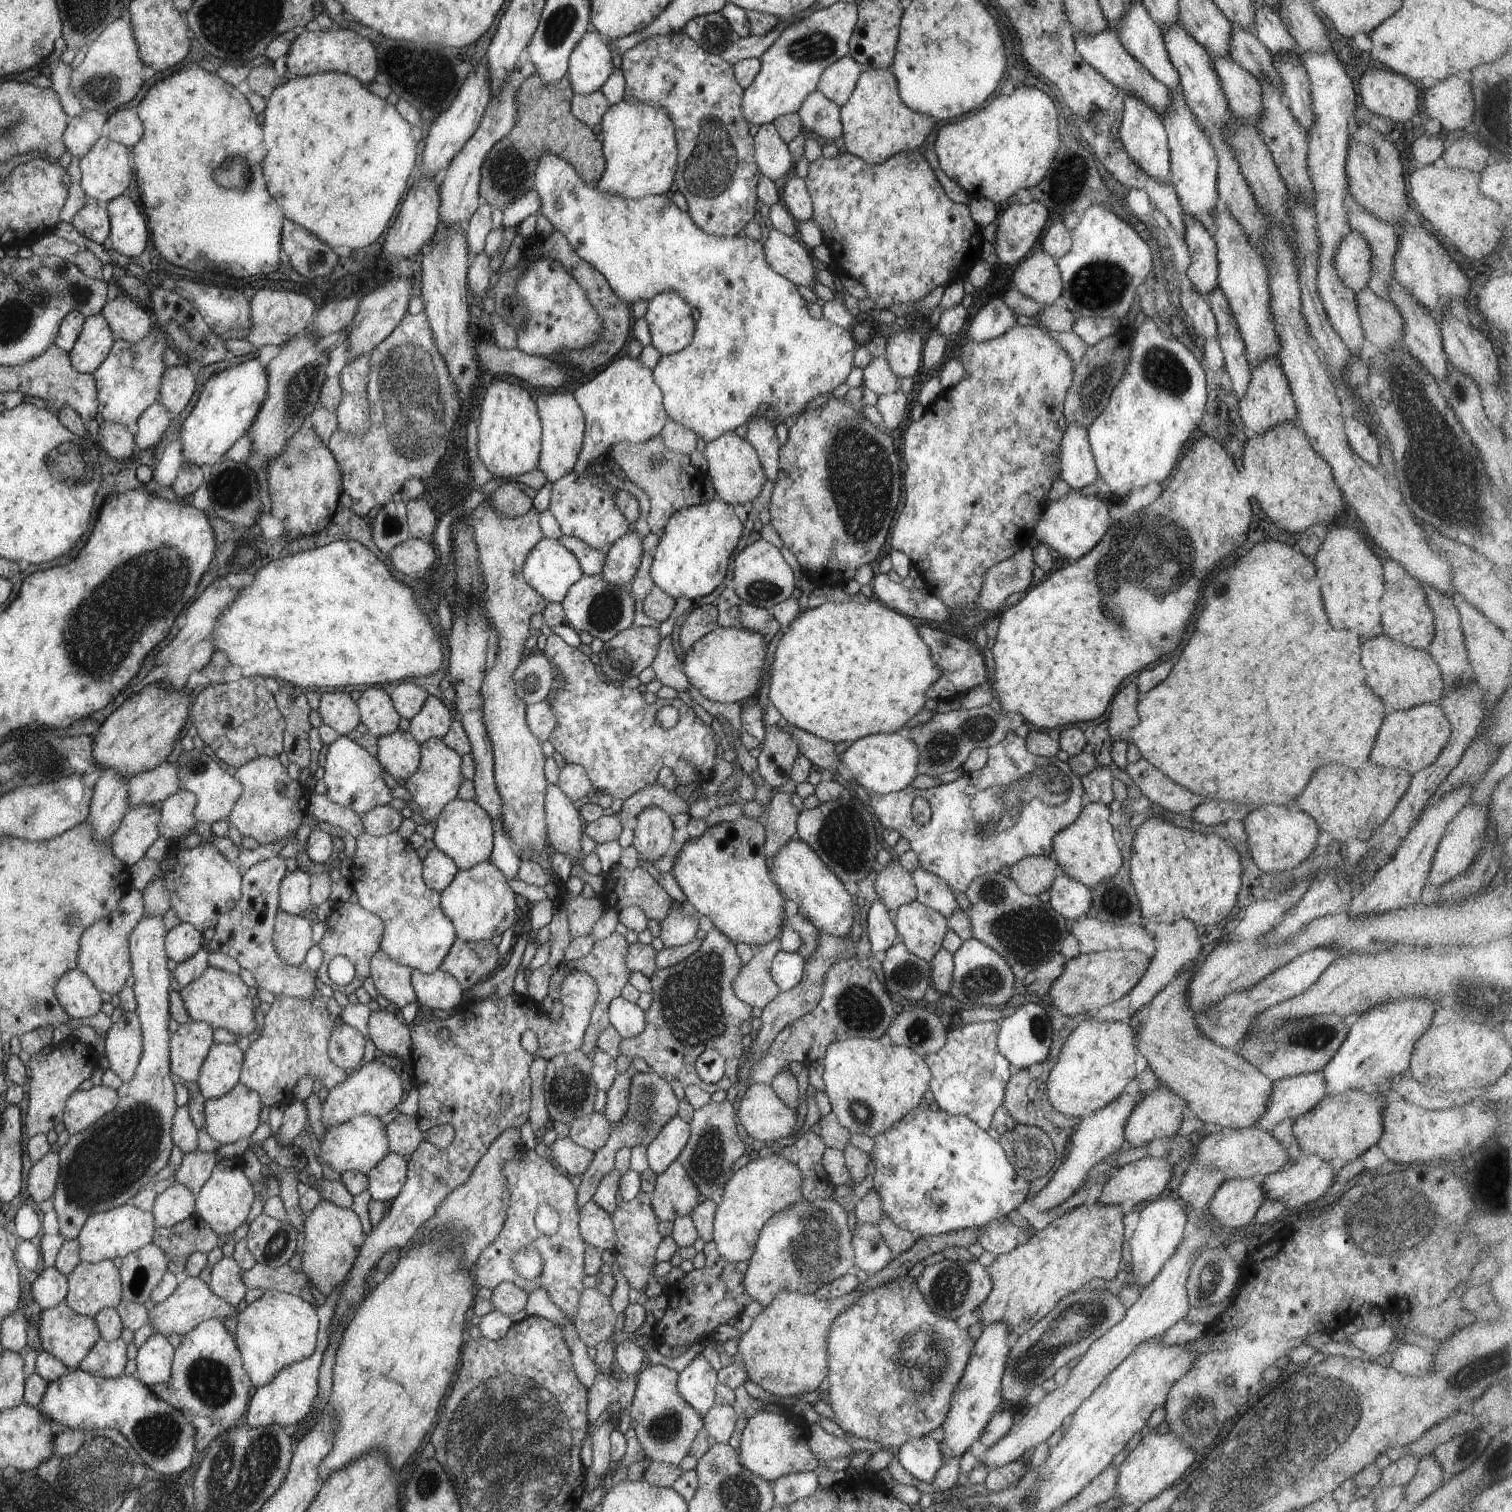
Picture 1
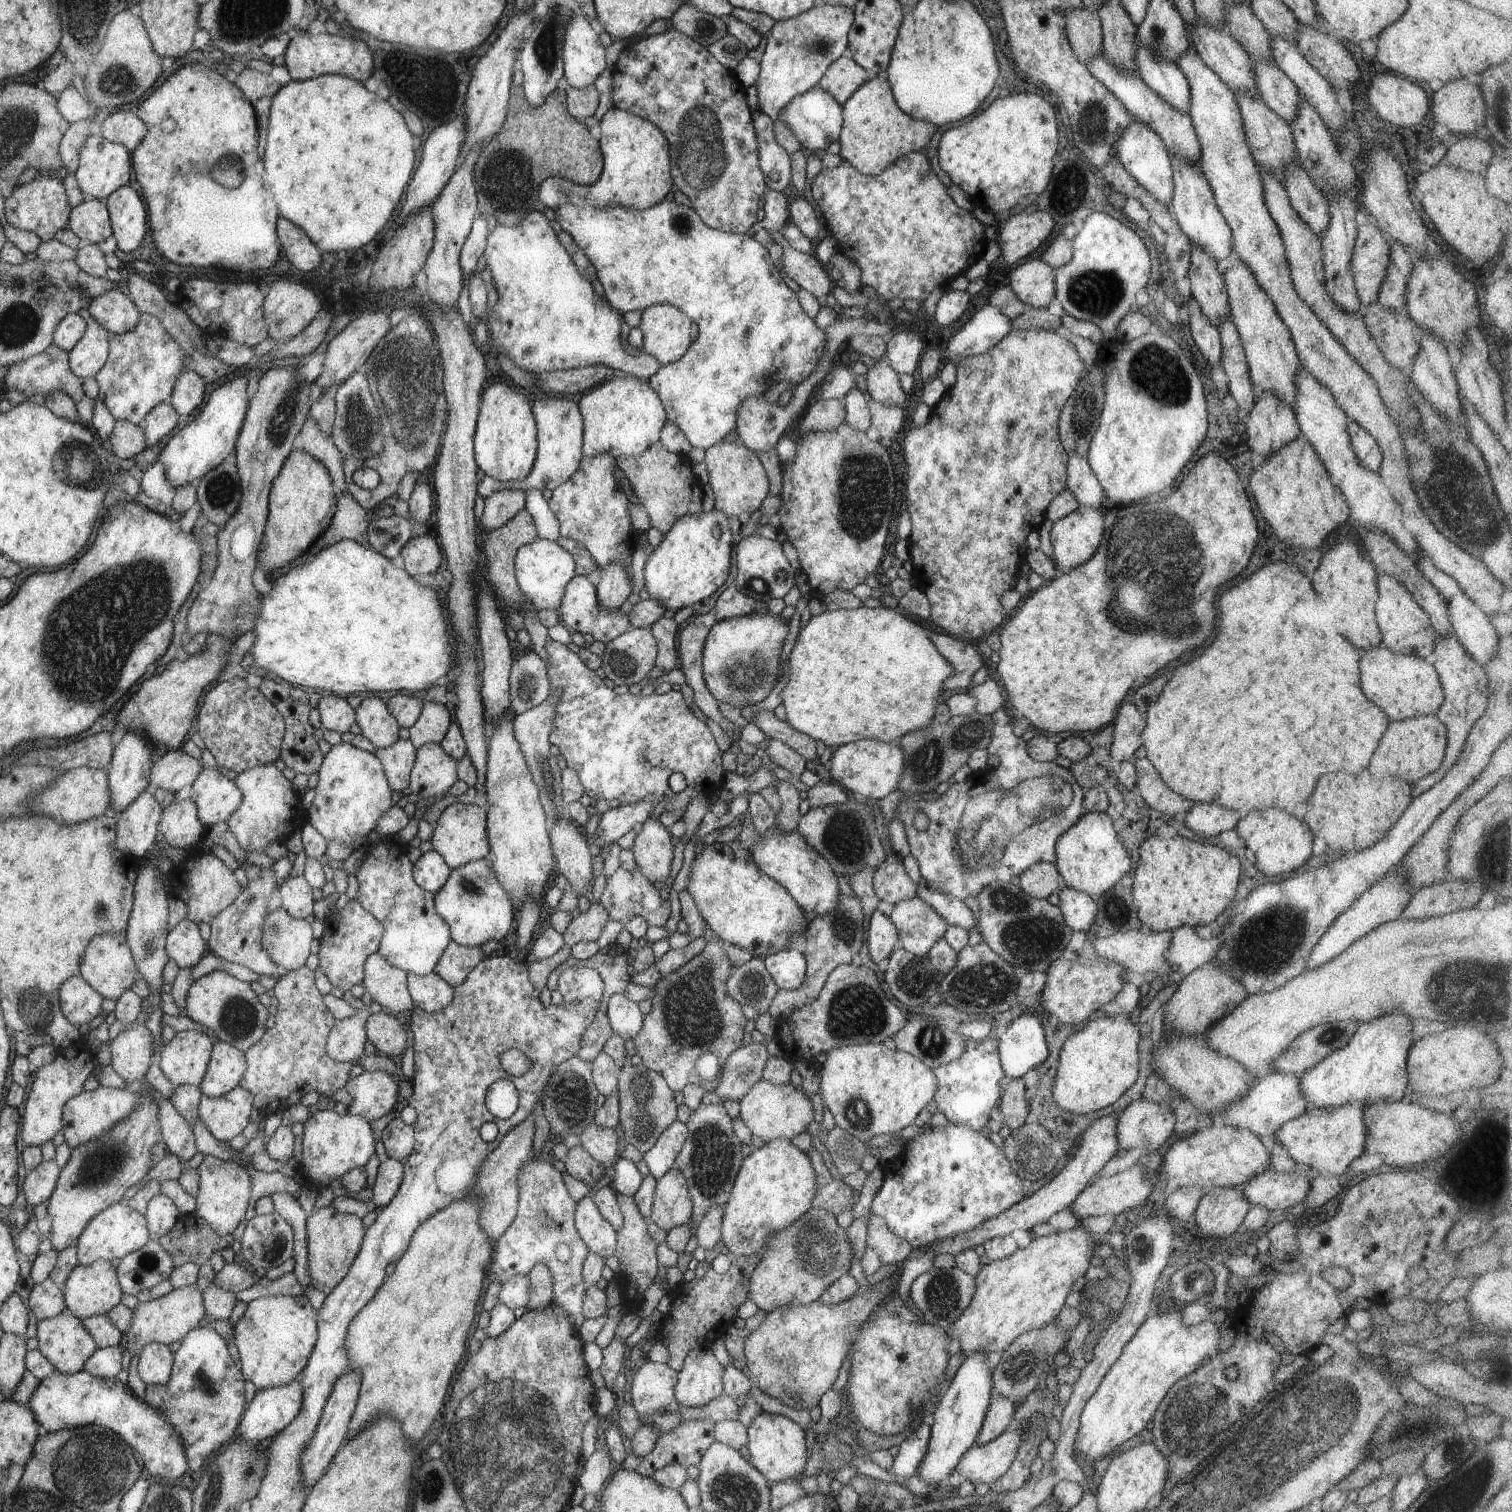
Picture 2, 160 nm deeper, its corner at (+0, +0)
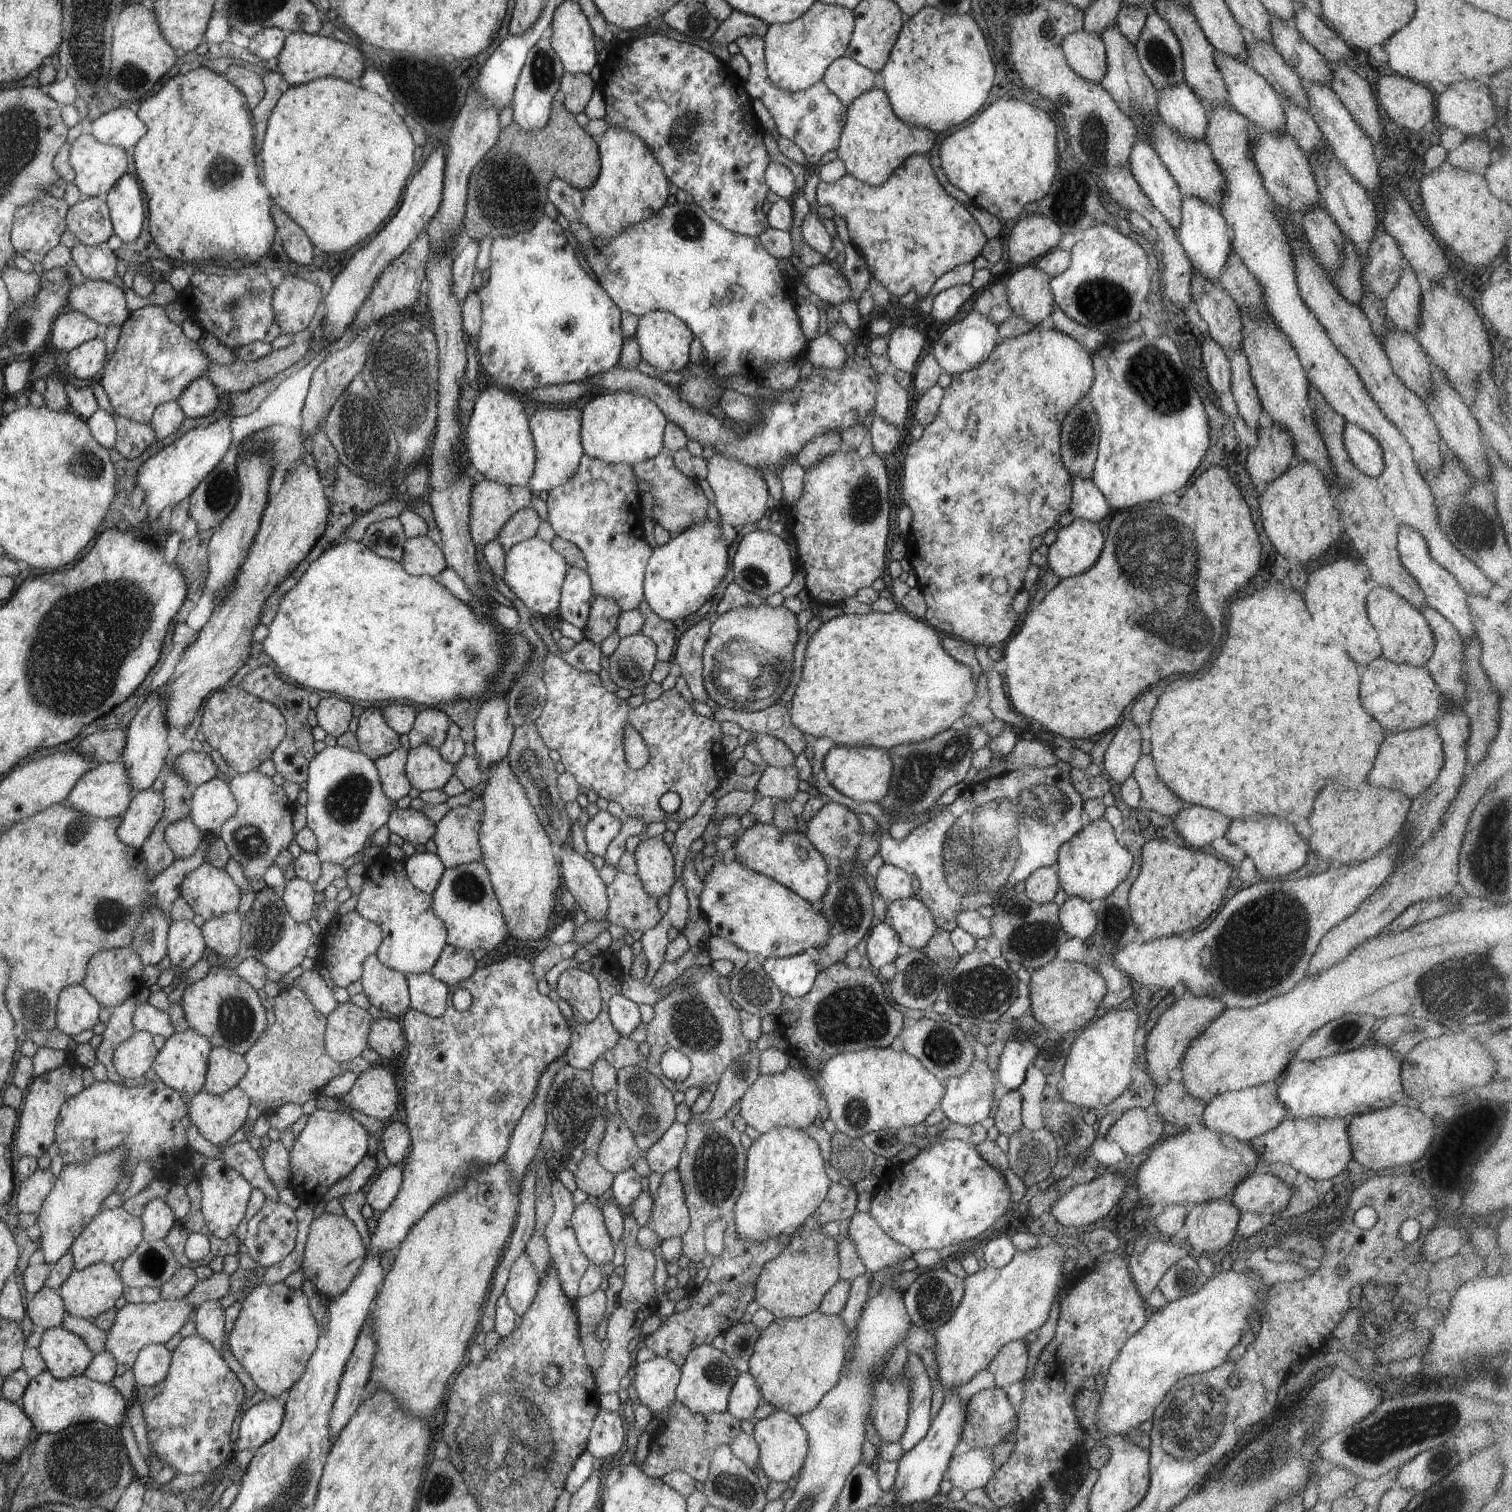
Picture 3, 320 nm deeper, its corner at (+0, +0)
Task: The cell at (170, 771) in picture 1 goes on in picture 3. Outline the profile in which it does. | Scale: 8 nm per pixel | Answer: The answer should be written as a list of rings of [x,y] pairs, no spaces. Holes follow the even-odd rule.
[[[184,751],[176,760],[172,760],[175,769],[187,780],[187,783],[200,786],[212,780],[219,773],[214,759],[205,752]]]

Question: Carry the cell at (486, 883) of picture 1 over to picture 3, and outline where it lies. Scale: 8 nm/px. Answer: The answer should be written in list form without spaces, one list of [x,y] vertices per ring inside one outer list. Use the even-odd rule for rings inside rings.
[[[481,861],[446,868],[437,890],[430,895],[434,914],[447,928],[448,946],[470,951],[480,948],[489,953],[504,940],[507,922],[491,885],[489,872]]]

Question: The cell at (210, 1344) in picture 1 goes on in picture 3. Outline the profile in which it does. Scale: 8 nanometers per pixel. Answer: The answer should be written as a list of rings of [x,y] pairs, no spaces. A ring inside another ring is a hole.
[[[200,1335],[182,1339],[173,1353],[173,1364],[166,1378],[156,1386],[139,1387],[137,1390],[136,1401],[142,1408],[146,1422],[149,1448],[152,1454],[172,1466],[178,1475],[210,1474],[218,1471],[218,1466],[222,1466],[222,1462],[228,1462],[228,1458],[232,1456],[230,1428],[244,1400],[244,1386],[228,1368],[228,1364],[220,1356],[220,1350]]]

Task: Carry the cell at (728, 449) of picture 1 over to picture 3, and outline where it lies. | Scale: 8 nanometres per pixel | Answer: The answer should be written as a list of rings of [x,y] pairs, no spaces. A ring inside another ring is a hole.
[[[714,453],[707,460],[707,480],[714,491],[714,504],[719,511],[722,524],[735,528],[744,524],[756,524],[764,519],[768,510],[768,491],[763,474],[757,468],[746,466],[741,462]]]

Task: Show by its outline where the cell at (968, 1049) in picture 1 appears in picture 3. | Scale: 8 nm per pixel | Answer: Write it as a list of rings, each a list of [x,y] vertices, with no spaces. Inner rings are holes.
[[[975,1056],[970,1068],[965,1073],[960,1074],[958,1077],[950,1077],[944,1083],[945,1093],[942,1097],[940,1108],[946,1118],[951,1120],[952,1123],[968,1126],[981,1123],[988,1118],[993,1103],[994,1079],[996,1079],[996,1071],[995,1074],[992,1074],[990,1068],[988,1068],[988,1060],[987,1062],[982,1062]]]

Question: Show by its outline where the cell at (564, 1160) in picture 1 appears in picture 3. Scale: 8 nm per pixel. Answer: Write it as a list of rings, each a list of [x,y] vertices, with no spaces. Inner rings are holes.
[[[596,1155],[584,1156],[577,1166],[578,1172],[574,1175],[577,1188],[586,1192],[590,1199],[598,1202],[602,1194],[613,1186],[615,1174],[607,1170]]]

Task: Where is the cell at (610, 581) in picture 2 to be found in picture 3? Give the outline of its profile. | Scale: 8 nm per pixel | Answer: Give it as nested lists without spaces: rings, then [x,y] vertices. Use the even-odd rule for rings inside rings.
[[[596,596],[596,600],[589,610],[585,629],[582,630],[585,639],[600,647],[606,639],[615,634],[617,620],[621,613],[620,605],[616,601]]]

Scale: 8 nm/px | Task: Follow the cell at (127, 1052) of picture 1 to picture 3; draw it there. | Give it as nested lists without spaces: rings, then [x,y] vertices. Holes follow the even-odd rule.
[[[135,1031],[134,1036],[123,1042],[113,1054],[116,1072],[123,1080],[134,1080],[148,1072],[148,1068],[156,1062],[157,1052],[152,1033]]]

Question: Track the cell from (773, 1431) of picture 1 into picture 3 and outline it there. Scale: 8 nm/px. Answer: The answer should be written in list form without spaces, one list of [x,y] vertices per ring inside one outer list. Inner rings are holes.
[[[774,1411],[768,1417],[754,1421],[754,1435],[759,1446],[759,1466],[770,1481],[788,1482],[798,1476],[808,1452],[808,1433],[797,1417],[786,1411]]]

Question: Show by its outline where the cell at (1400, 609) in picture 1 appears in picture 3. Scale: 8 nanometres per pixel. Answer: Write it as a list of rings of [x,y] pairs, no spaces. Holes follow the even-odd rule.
[[[1376,585],[1367,596],[1366,610],[1372,626],[1377,630],[1382,656],[1393,663],[1424,667],[1434,652],[1435,640],[1425,616],[1405,598],[1388,587]]]

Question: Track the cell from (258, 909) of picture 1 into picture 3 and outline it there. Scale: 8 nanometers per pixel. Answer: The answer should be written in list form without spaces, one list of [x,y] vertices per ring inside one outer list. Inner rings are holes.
[[[234,912],[205,920],[202,932],[212,953],[233,957],[241,946],[242,920]]]

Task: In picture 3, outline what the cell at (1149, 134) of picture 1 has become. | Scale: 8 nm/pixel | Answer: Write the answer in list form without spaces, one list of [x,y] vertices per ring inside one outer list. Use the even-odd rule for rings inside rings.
[[[1140,138],[1130,153],[1130,166],[1142,192],[1164,215],[1172,228],[1180,228],[1183,194],[1154,147]]]

